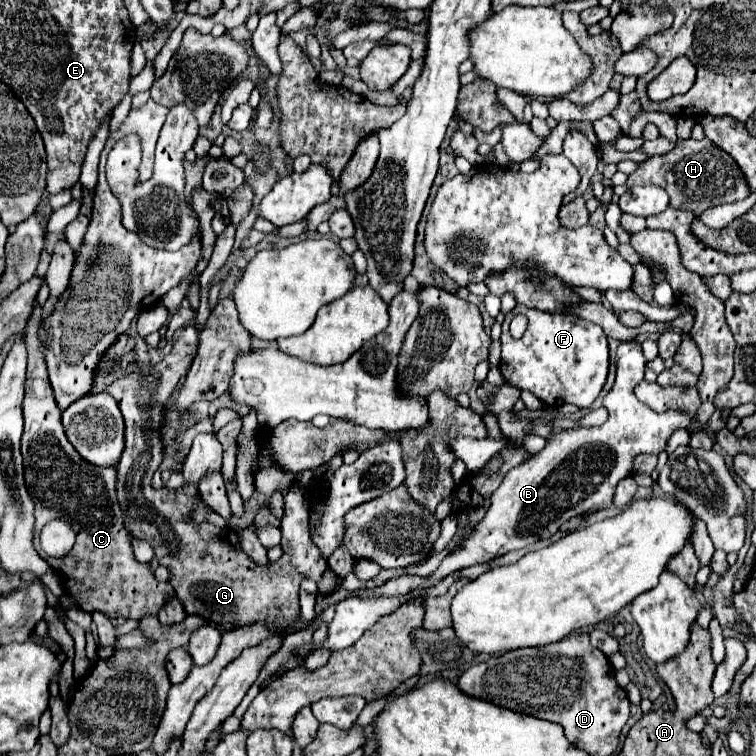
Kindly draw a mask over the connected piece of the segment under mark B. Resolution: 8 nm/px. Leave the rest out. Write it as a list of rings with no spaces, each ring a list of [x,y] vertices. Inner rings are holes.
[[[622,342],[616,350],[616,382],[612,386],[612,390],[604,396],[602,406],[608,410],[608,420],[602,426],[592,426],[592,428],[570,428],[570,430],[562,430],[558,434],[554,434],[552,438],[548,438],[548,444],[542,452],[534,454],[532,460],[520,464],[518,468],[510,470],[506,474],[506,478],[502,480],[500,488],[492,494],[492,504],[484,516],[484,520],[478,524],[478,530],[474,530],[474,534],[468,538],[464,550],[458,550],[458,554],[446,556],[440,564],[440,568],[430,576],[428,584],[436,584],[438,580],[442,580],[444,576],[452,574],[454,570],[466,568],[466,566],[474,566],[474,564],[484,564],[490,562],[510,550],[518,550],[518,548],[528,548],[538,540],[546,540],[550,536],[554,536],[560,528],[562,522],[570,520],[572,516],[580,516],[580,514],[588,514],[588,512],[598,512],[602,508],[612,506],[612,498],[614,498],[614,490],[618,480],[630,476],[634,472],[632,468],[632,460],[636,454],[660,454],[670,438],[670,434],[678,428],[688,428],[688,418],[686,414],[678,414],[676,410],[668,410],[664,414],[658,414],[654,410],[650,410],[646,404],[638,402],[638,398],[634,396],[634,386],[638,382],[643,381],[644,372],[647,361],[642,356],[640,344],[638,342]]]

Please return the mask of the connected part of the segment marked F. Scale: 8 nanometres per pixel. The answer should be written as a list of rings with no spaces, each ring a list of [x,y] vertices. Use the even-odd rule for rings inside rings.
[[[516,306],[506,314],[502,322],[502,360],[500,370],[508,384],[518,390],[528,390],[548,406],[574,404],[578,408],[590,406],[608,374],[608,342],[598,324],[586,322],[570,314],[546,314],[526,306]],[[514,314],[528,316],[528,328],[520,340],[514,340],[508,332]]]

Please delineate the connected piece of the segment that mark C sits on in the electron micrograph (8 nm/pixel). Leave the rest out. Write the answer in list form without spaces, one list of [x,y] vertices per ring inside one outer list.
[[[34,306],[34,312],[30,316],[28,326],[24,328],[26,334],[26,346],[28,346],[28,374],[26,374],[26,396],[24,396],[24,434],[22,434],[22,458],[24,458],[24,480],[30,490],[30,496],[36,504],[36,526],[34,526],[34,546],[38,550],[40,544],[40,532],[42,528],[54,520],[62,518],[70,522],[70,526],[76,532],[76,544],[64,558],[48,558],[44,560],[64,576],[64,590],[72,596],[76,596],[78,606],[86,612],[102,612],[108,618],[134,618],[140,620],[148,614],[158,614],[160,608],[174,598],[174,588],[168,582],[158,582],[152,574],[150,564],[138,564],[132,554],[132,544],[126,528],[122,526],[122,510],[116,500],[116,470],[114,468],[98,468],[84,462],[74,446],[68,442],[60,414],[62,410],[56,404],[48,372],[46,372],[46,360],[42,356],[42,346],[38,346],[38,318],[42,318],[42,308]]]

